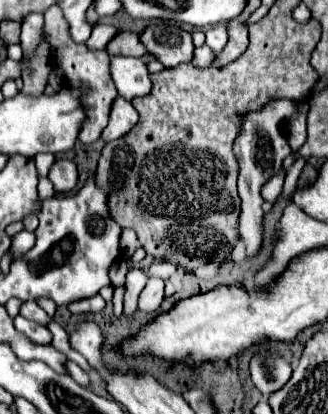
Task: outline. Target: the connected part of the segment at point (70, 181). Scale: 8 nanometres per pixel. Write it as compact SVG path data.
M58 159L52 169L50 169L50 175L48 179L54 183L54 189L58 193L68 193L76 187L78 183L78 169L72 161L68 159Z

